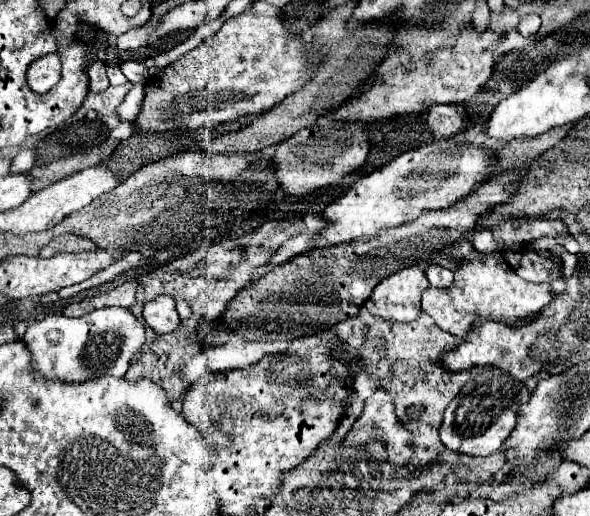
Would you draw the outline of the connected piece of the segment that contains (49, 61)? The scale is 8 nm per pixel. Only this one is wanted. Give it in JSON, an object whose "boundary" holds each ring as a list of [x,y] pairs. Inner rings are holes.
{"boundary":[[[57,54],[39,58],[27,70],[27,83],[33,91],[46,93],[59,82],[59,70],[61,70],[61,62]]]}

